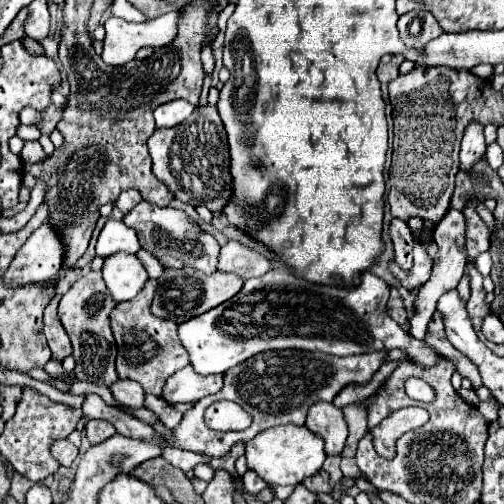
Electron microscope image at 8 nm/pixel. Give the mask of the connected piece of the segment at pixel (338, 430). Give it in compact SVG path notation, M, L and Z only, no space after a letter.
M328 402L314 404L308 412L306 428L324 440L324 452L328 456L342 454L348 430L346 430L346 420L340 408Z

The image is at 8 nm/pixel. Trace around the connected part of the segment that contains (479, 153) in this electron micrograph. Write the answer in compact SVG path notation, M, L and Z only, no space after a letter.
M472 124L474 128L466 128L462 138L462 150L460 150L460 168L468 172L486 152L484 144L484 128L480 124Z

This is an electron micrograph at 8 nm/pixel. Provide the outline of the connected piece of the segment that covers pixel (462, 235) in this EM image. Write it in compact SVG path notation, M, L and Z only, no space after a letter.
M448 210L446 216L438 222L436 230L434 230L434 240L440 248L440 258L438 258L438 264L434 264L432 268L432 276L430 280L418 290L418 298L416 298L416 314L410 318L410 334L418 340L422 340L426 336L426 328L428 328L428 322L432 318L432 314L436 312L436 302L438 298L448 292L450 288L456 288L462 274L464 274L464 266L466 266L466 252L464 252L464 246L466 246L466 218L460 210Z

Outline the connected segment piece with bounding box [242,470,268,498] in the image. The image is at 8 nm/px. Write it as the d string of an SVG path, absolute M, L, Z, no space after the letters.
M250 470L242 476L242 482L244 482L244 490L250 494L250 496L258 496L258 492L262 492L264 488L268 488L268 484L264 480L258 480L258 476L254 476Z

